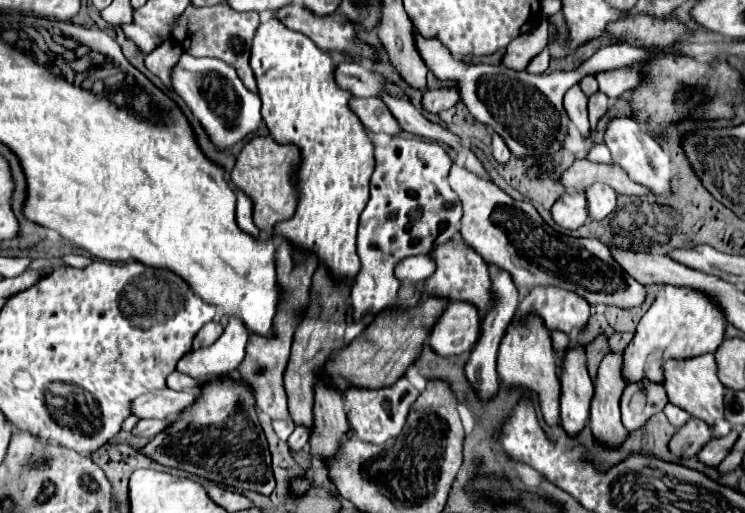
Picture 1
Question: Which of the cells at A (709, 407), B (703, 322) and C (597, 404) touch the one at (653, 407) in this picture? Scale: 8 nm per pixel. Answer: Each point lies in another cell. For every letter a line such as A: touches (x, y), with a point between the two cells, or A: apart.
A: touches (666, 392)
B: touches (646, 378)
C: touches (620, 410)

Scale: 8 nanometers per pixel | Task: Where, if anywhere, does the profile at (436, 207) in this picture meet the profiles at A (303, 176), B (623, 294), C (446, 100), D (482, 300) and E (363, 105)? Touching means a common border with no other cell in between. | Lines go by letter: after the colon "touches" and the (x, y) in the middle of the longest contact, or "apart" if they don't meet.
A: touches (365, 204)
B: touches (457, 196)
C: apart
D: touches (439, 245)
E: touches (379, 132)

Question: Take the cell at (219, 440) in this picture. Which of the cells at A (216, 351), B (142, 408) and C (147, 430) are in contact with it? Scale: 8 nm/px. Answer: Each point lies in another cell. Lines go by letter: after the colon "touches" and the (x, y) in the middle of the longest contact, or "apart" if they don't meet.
A: touches (219, 374)
B: touches (185, 406)
C: touches (159, 432)

